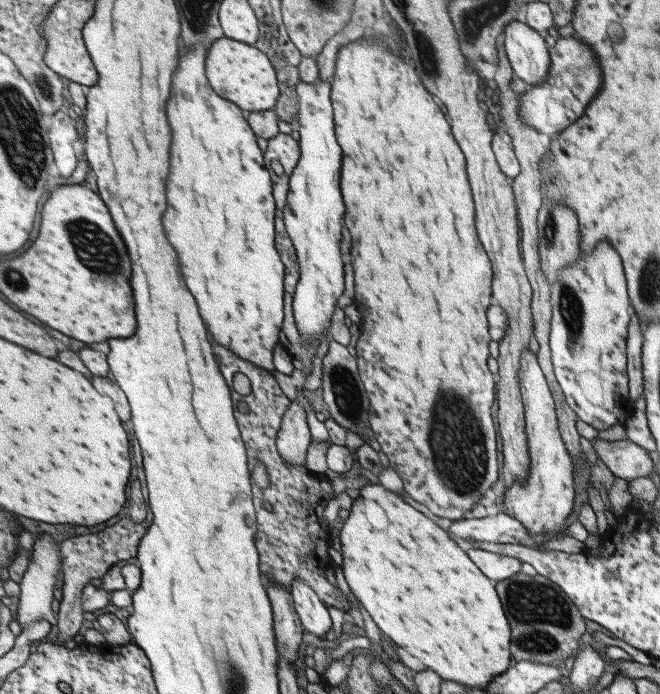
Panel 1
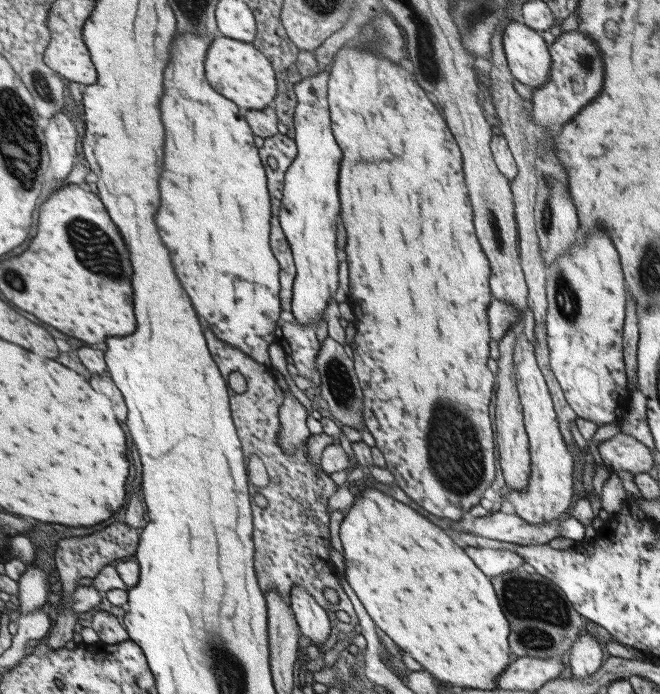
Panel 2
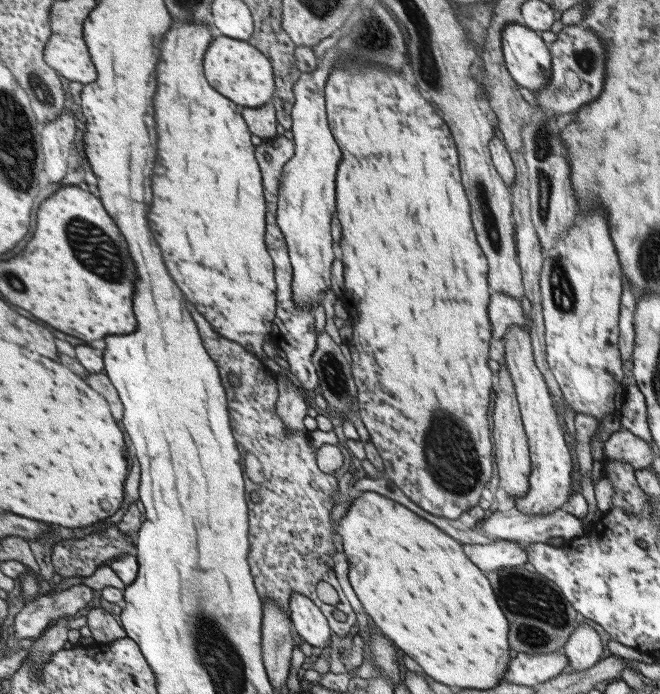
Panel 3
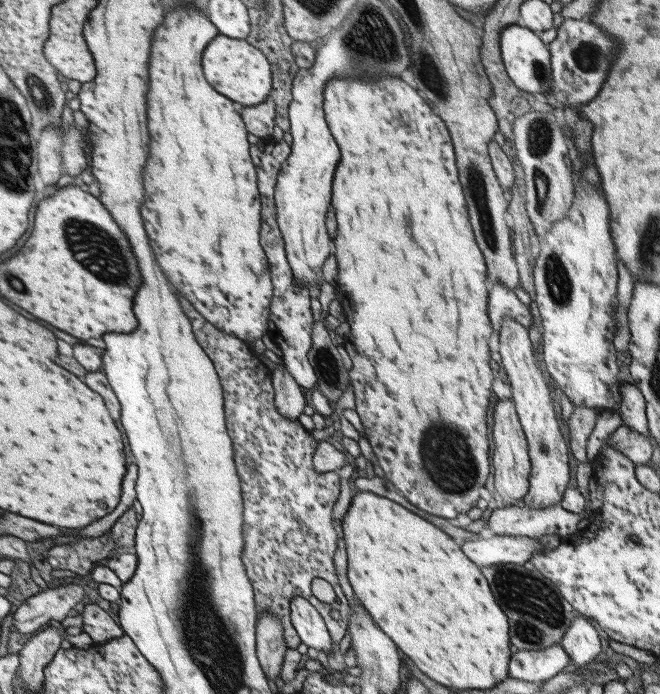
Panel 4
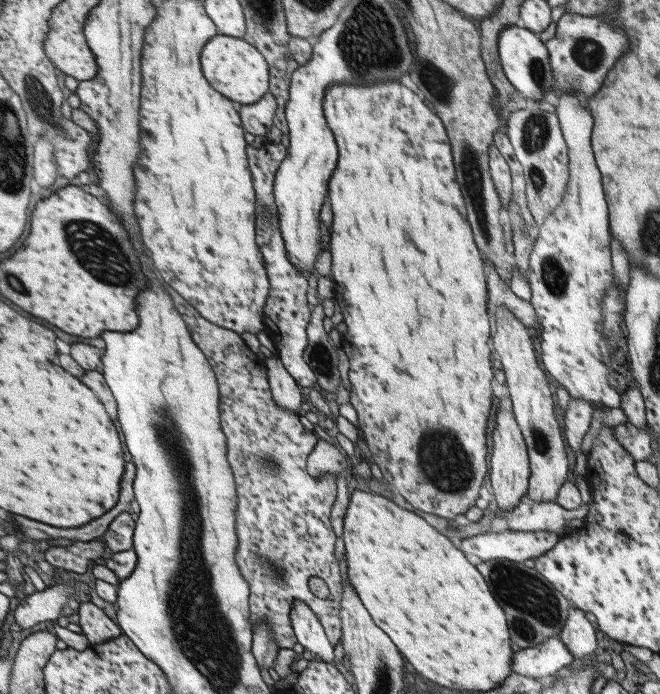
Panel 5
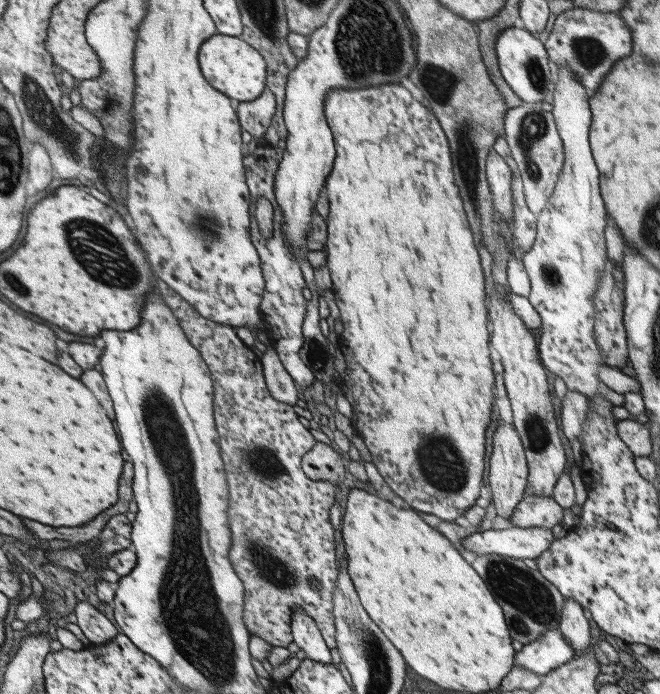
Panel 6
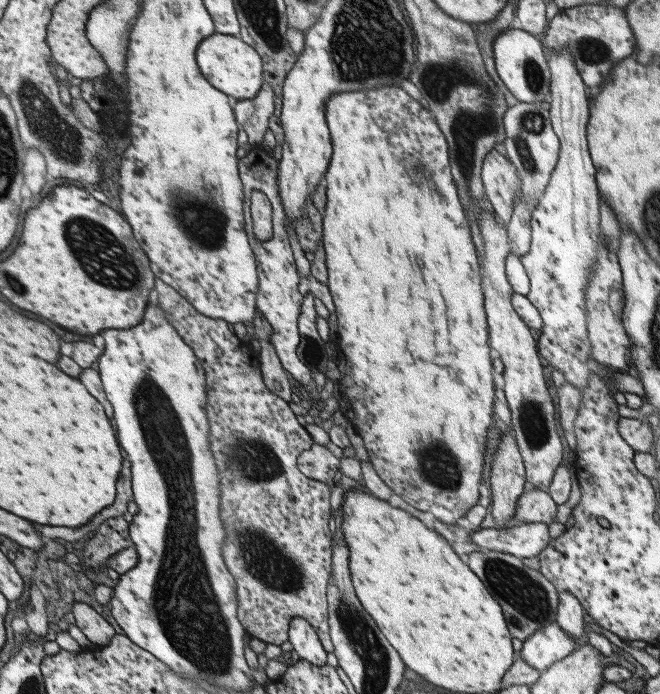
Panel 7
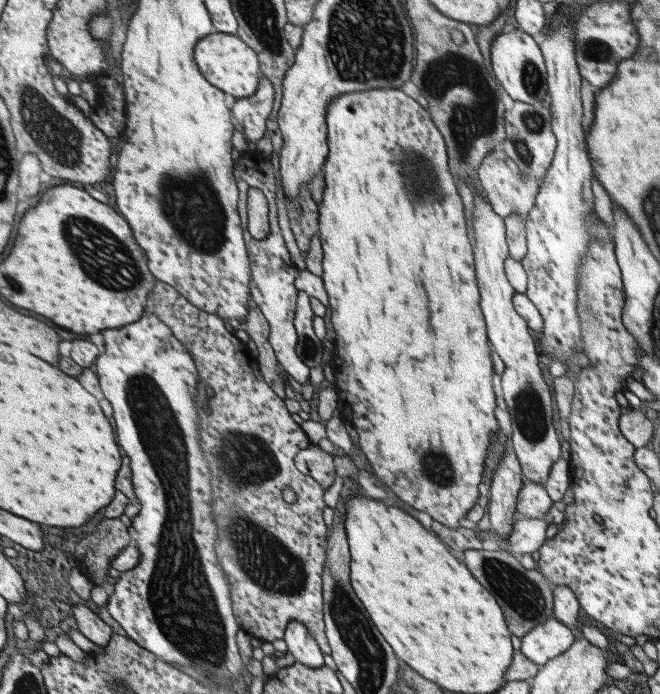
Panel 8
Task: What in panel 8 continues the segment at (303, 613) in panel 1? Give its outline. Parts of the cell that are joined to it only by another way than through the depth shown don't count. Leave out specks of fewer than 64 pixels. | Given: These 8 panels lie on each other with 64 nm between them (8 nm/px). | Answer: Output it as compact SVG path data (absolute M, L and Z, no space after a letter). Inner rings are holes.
M291 621L284 635L287 651L294 656L295 662L311 668L321 668L325 664L325 652L310 632L303 622Z

